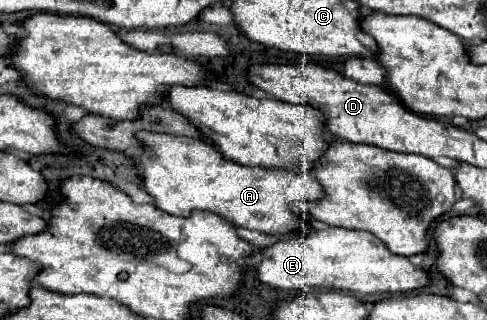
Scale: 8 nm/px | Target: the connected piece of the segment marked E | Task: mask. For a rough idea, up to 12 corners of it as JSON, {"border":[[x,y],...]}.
{"border":[[328,228],[256,266],[282,290],[408,294],[430,276],[376,236]]}

